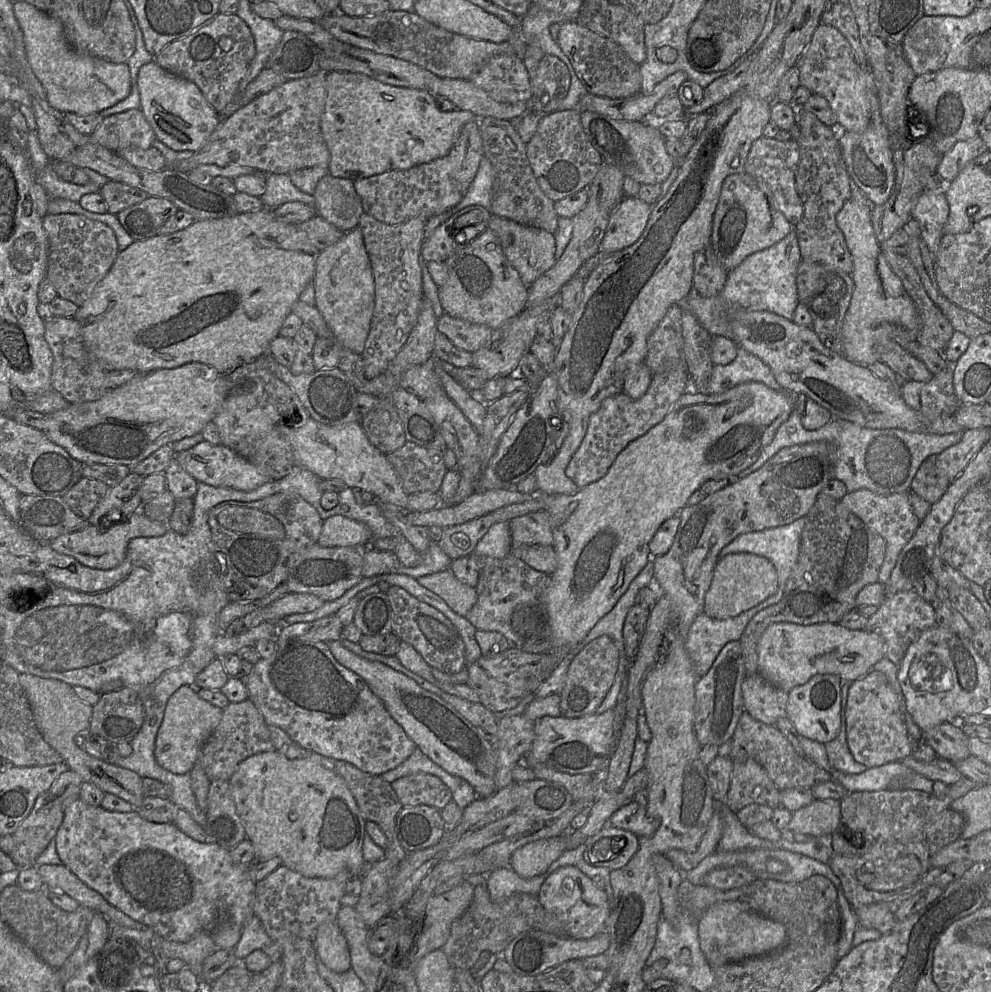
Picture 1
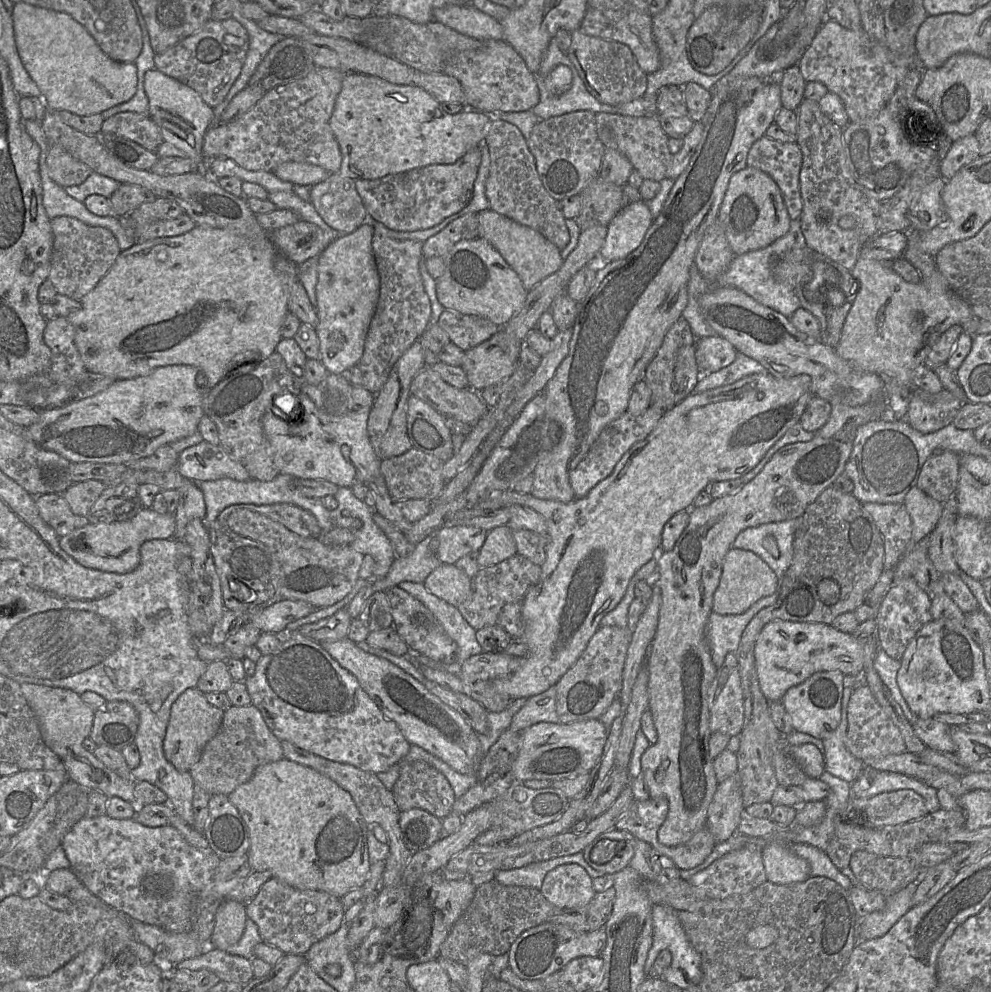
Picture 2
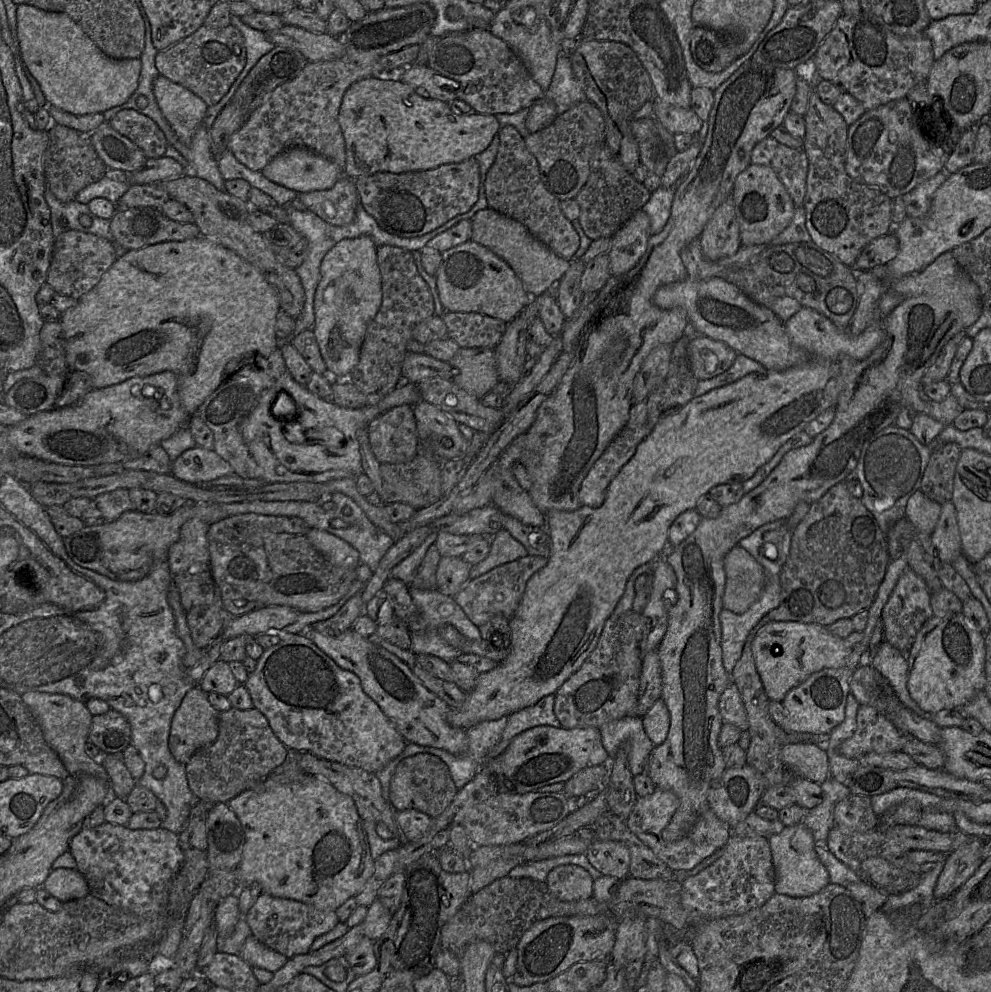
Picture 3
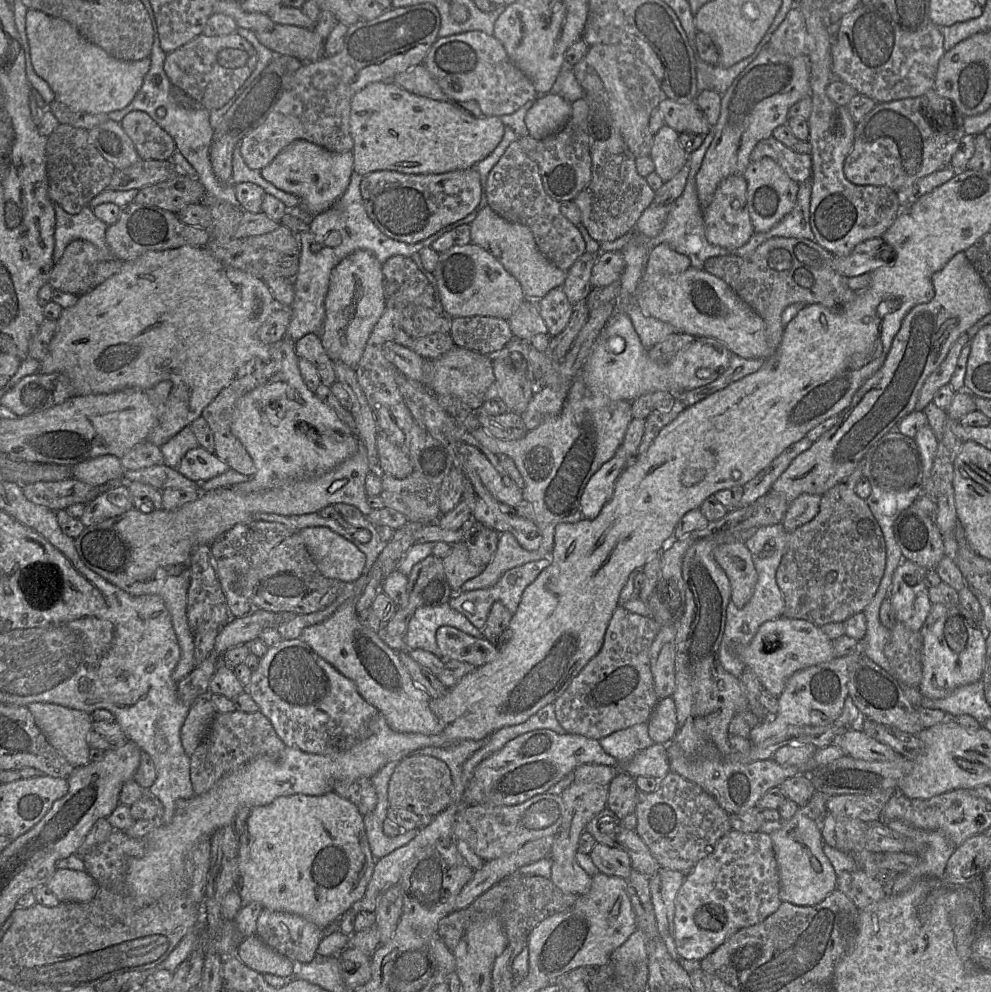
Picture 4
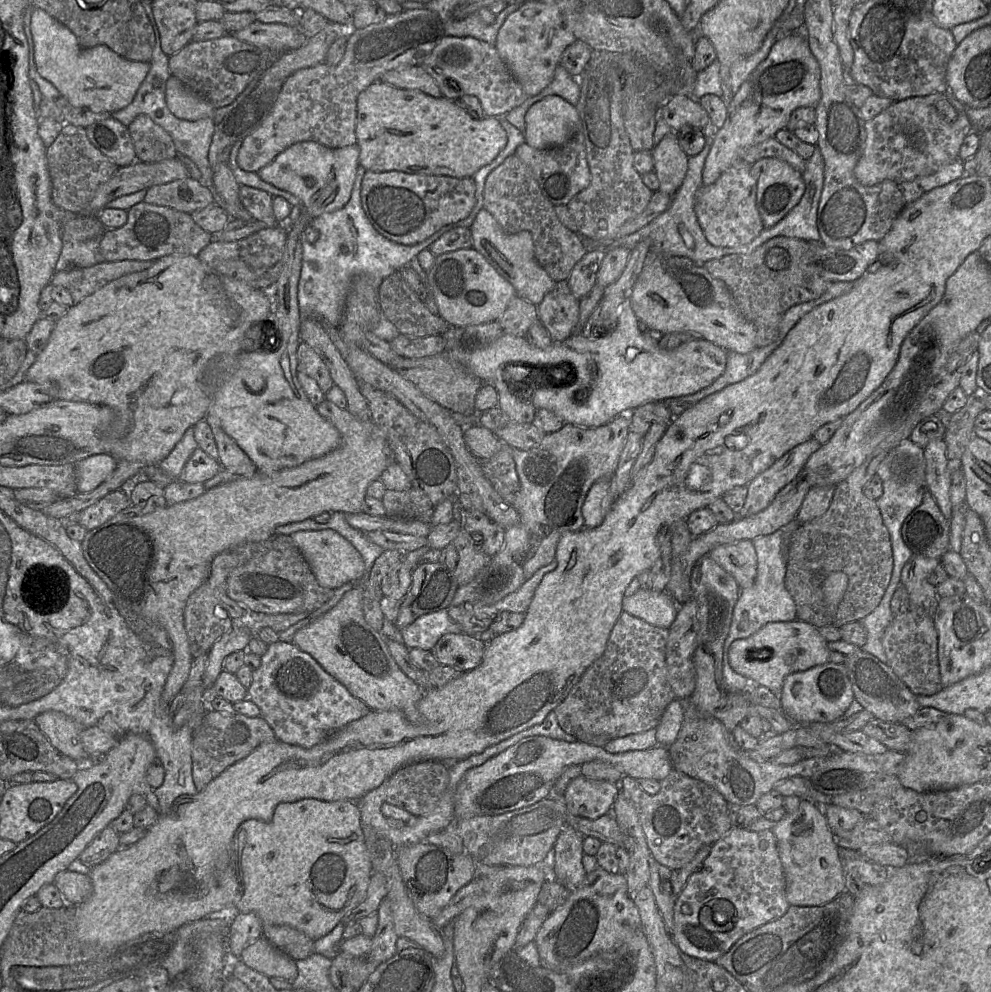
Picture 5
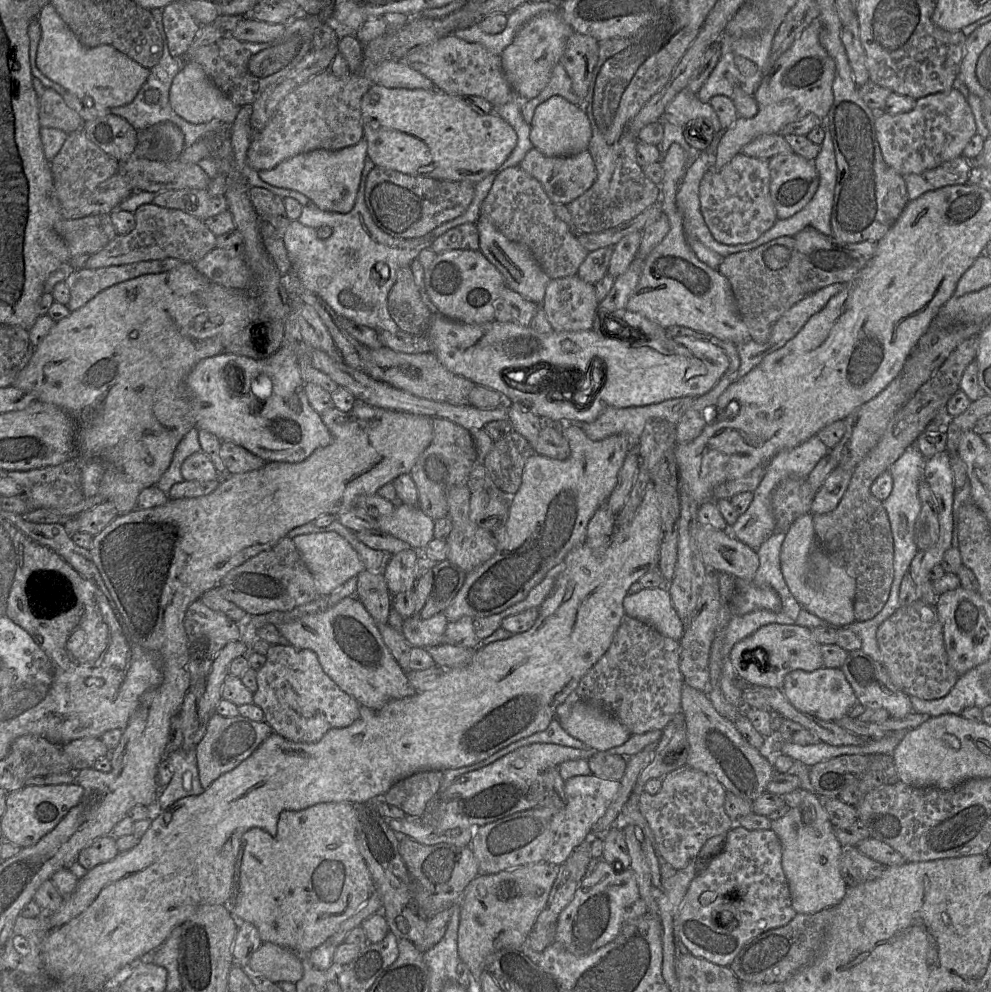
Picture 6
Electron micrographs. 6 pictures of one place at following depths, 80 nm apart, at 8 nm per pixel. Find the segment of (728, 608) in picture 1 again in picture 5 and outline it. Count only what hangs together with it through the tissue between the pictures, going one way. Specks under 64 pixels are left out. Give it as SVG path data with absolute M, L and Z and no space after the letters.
M752 541L716 546L708 556L735 578L740 590L753 585L757 574L757 555Z

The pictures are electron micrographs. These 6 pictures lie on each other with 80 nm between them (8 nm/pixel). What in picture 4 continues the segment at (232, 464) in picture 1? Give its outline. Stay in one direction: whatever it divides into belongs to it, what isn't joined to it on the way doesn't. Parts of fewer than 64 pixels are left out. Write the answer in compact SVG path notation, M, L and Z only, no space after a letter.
M201 446L188 450L177 467L179 473L196 482L209 480L228 469L230 467L215 453L211 453Z

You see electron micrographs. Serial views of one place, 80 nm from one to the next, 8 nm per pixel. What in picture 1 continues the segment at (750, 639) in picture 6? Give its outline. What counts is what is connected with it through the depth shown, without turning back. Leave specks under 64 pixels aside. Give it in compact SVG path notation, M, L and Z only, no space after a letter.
M777 622L766 628L758 642L757 652L758 673L774 686L789 692L792 688L805 684L811 677L818 674L836 675L844 681L862 678L885 656L886 646L878 631L850 630L839 623L801 625Z

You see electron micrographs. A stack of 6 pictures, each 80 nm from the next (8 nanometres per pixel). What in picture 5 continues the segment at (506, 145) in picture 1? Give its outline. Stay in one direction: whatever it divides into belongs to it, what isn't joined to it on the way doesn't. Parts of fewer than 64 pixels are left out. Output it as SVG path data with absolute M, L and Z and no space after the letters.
M516 154L508 156L486 179L483 207L504 231L512 234L529 231L537 262L555 282L559 282L568 279L573 267L587 250L578 233L561 223L555 206L544 196L531 169Z

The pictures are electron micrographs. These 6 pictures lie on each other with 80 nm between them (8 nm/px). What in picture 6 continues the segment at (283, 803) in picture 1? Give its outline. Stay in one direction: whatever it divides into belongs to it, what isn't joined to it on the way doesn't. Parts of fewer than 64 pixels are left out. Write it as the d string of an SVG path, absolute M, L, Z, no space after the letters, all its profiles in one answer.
M323 802L299 811L282 811L274 836L257 827L242 835L229 910L238 921L252 923L262 942L271 942L304 956L329 939L342 922L367 902L373 891L371 874L357 845L354 805Z

